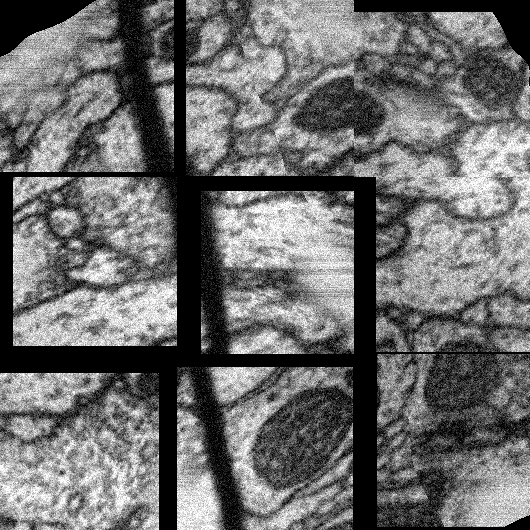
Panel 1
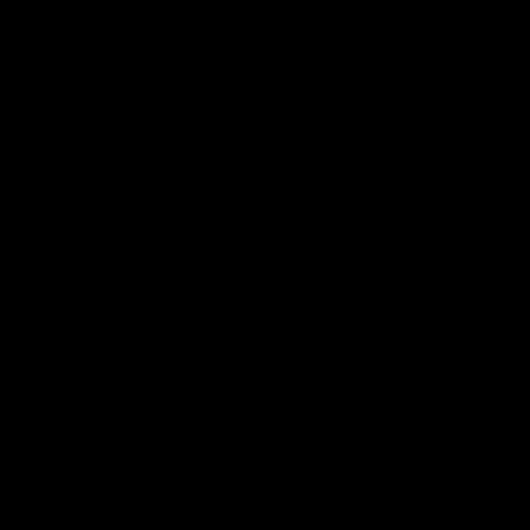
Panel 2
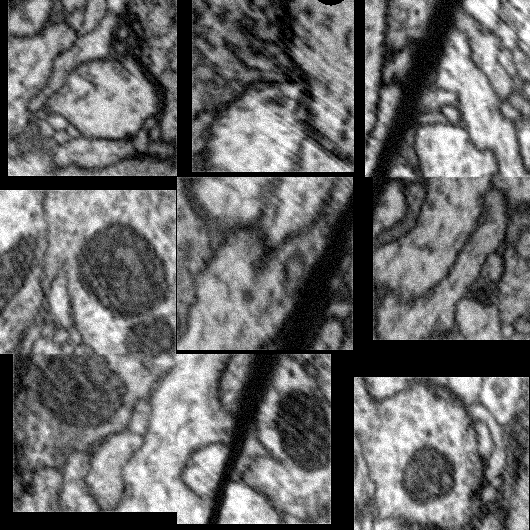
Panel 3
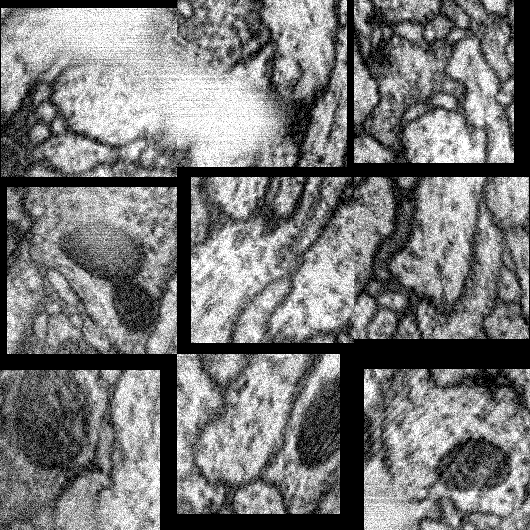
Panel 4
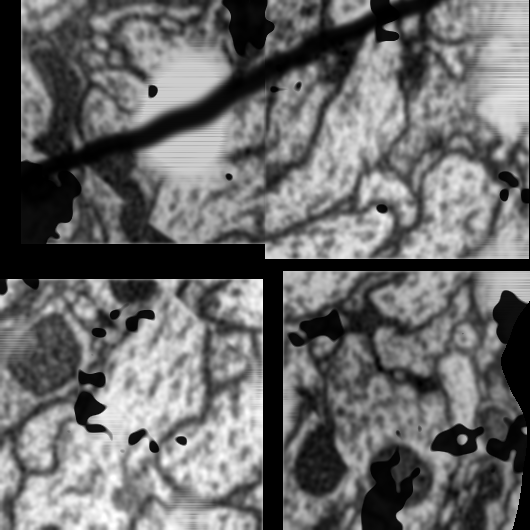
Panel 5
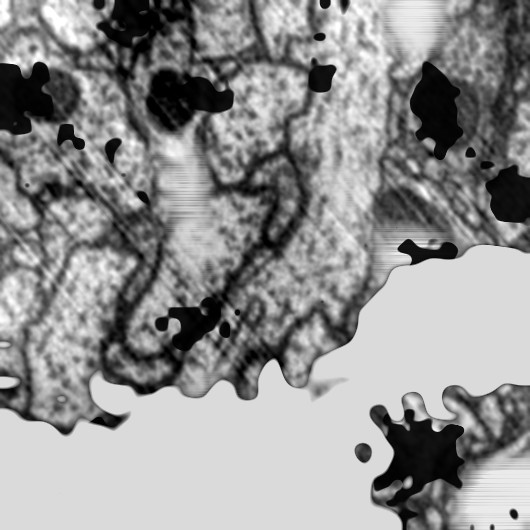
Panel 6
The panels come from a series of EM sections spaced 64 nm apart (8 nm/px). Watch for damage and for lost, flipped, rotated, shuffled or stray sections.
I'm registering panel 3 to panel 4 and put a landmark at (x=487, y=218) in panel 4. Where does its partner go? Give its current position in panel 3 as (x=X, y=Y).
(x=490, y=216)

